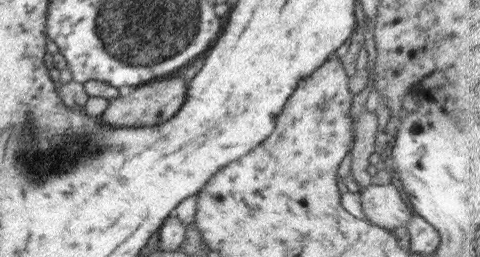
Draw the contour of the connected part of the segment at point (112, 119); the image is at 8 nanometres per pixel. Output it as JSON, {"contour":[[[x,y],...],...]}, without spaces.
{"contour":[[[180,73],[142,84],[128,96],[119,95],[111,99],[108,109],[101,115],[102,123],[119,128],[156,127],[172,119],[172,116],[179,112],[187,98],[187,86],[188,82],[181,77]]]}

